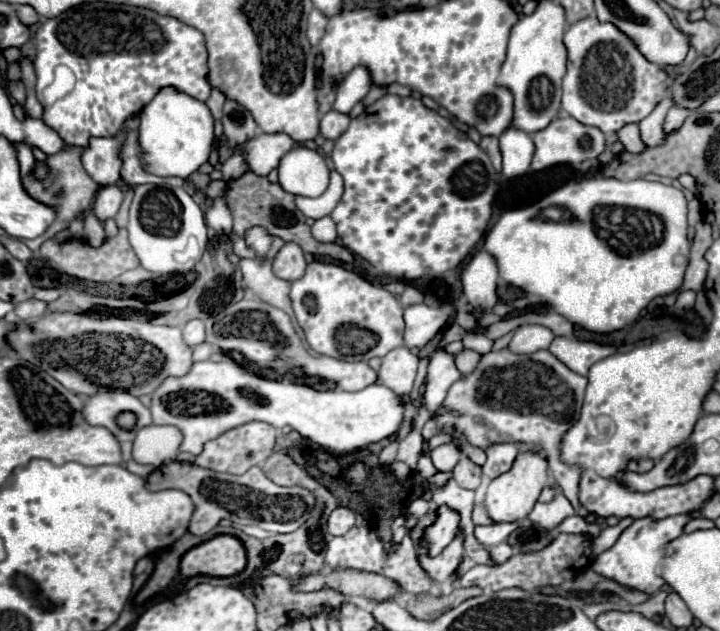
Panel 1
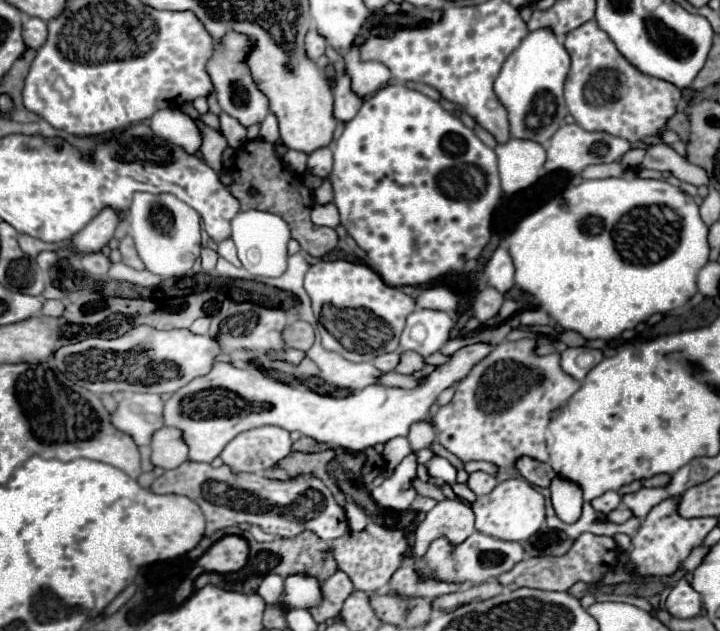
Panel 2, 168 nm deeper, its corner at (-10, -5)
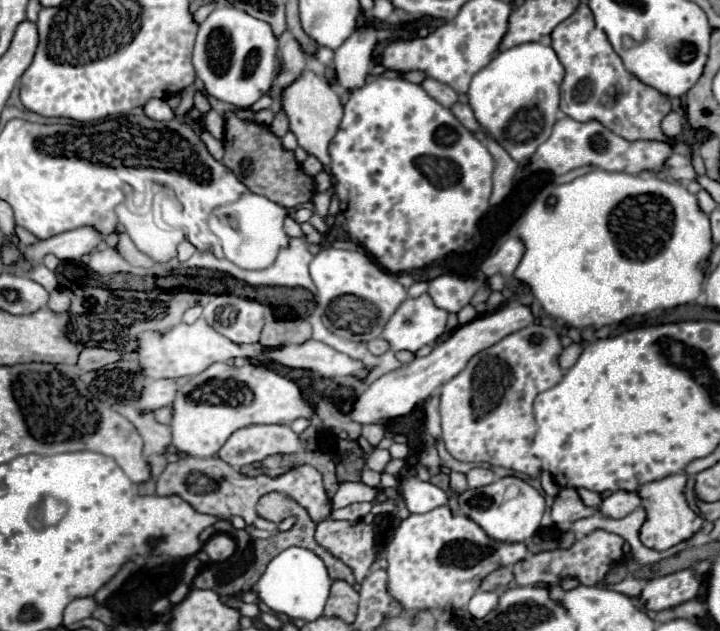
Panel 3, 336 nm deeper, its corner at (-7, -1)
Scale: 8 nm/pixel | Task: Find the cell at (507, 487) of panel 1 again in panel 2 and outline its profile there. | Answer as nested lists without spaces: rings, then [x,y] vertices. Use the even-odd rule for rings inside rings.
[[[514,478],[500,482],[490,494],[480,496],[472,510],[476,514],[476,530],[500,540],[524,542],[536,534],[544,522],[544,496],[528,482],[514,482]]]

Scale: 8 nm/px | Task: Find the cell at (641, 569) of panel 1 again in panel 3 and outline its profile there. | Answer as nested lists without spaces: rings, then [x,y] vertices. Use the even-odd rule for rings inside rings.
[[[673,474],[663,480],[643,484],[637,490],[637,494],[641,498],[641,506],[647,510],[647,522],[641,528],[641,542],[645,546],[655,548],[655,550],[667,550],[667,548],[679,544],[681,540],[693,538],[701,530],[703,520],[697,516],[697,512],[693,508],[689,508],[685,494],[683,494],[685,486],[687,486],[687,476]]]

